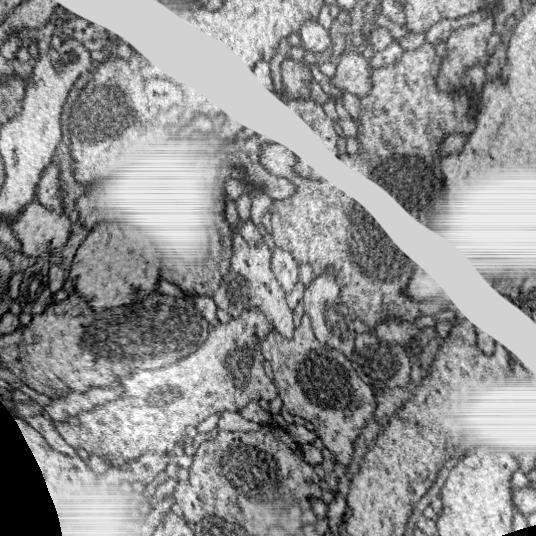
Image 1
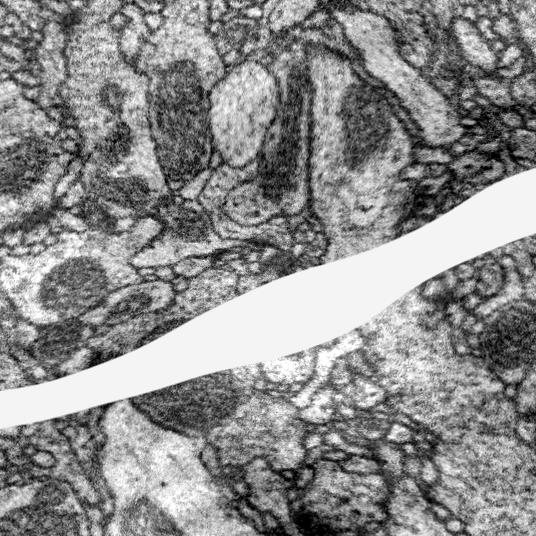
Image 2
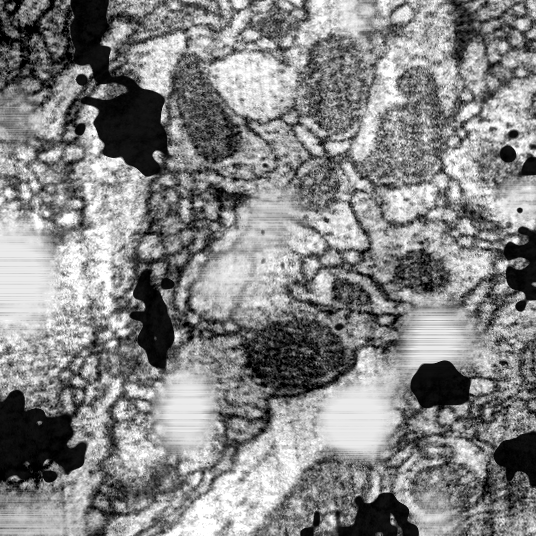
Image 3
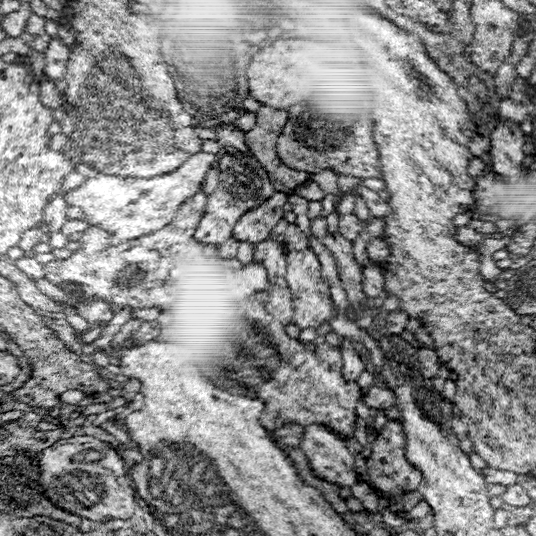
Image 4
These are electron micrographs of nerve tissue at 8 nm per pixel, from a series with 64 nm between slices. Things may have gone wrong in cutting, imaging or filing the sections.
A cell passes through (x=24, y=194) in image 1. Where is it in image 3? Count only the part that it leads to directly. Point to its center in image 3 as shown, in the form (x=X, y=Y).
(x=46, y=123)

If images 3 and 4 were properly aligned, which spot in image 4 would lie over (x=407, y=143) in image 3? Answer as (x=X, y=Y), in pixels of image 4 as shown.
(x=126, y=140)

